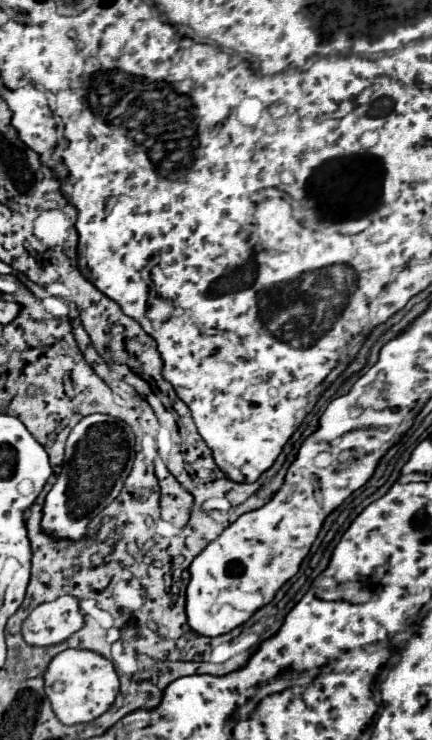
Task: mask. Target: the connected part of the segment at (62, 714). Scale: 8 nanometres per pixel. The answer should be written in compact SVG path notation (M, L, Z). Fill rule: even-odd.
M68 648L56 654L44 674L44 692L52 702L52 710L62 724L82 724L92 722L104 714L118 694L118 674L110 660L92 650ZM86 690L86 692L84 692ZM100 700L100 702L98 702Z

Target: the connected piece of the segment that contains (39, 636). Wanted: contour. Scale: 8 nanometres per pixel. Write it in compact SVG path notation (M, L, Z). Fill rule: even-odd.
M66 595L34 608L22 624L22 636L28 644L58 644L80 630L82 624L78 600Z

